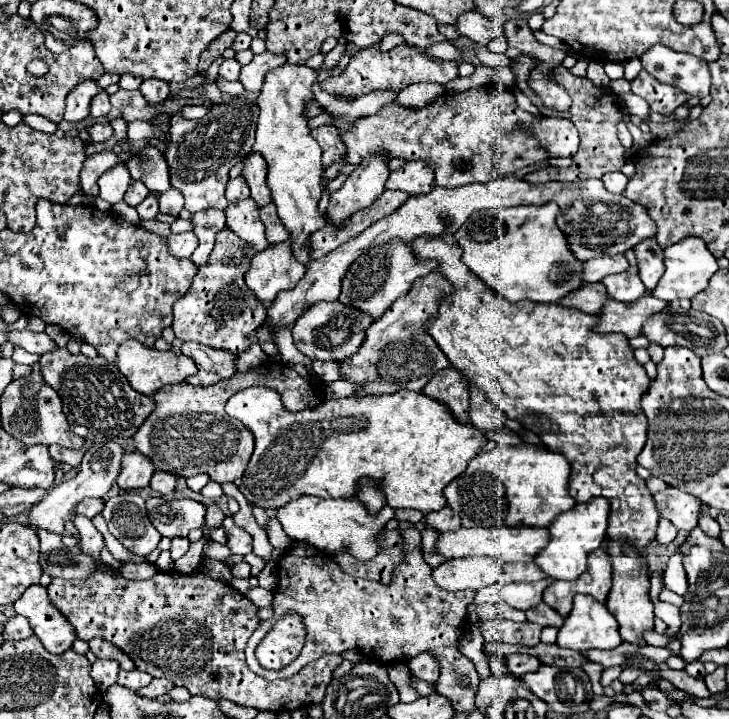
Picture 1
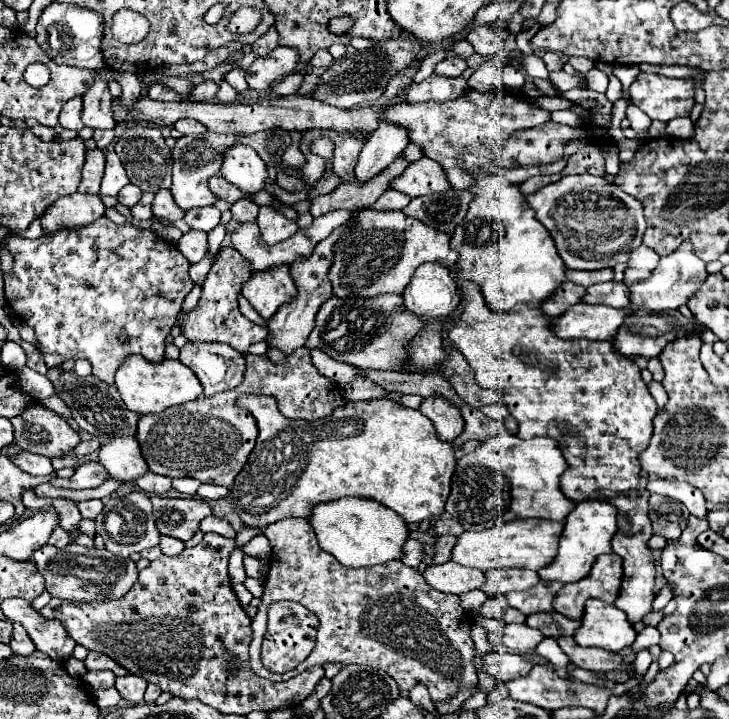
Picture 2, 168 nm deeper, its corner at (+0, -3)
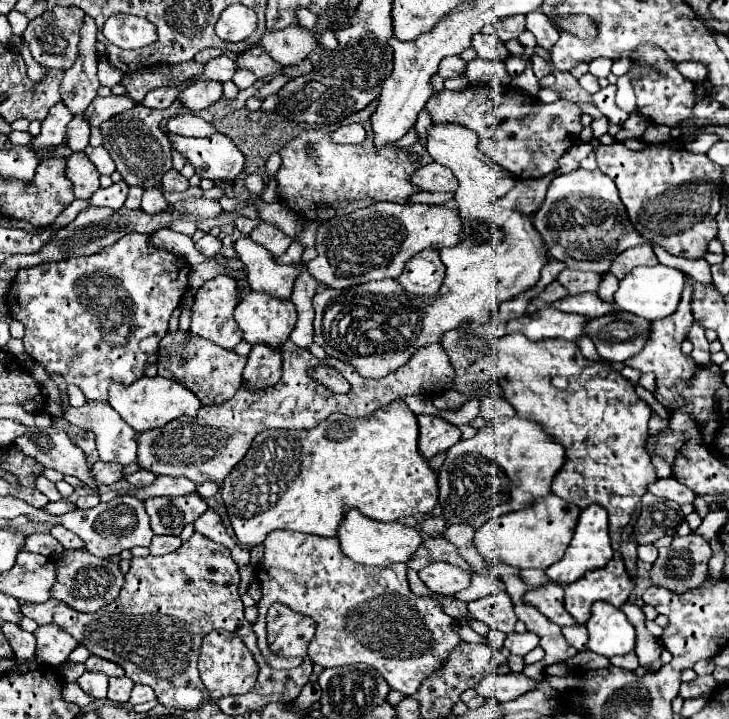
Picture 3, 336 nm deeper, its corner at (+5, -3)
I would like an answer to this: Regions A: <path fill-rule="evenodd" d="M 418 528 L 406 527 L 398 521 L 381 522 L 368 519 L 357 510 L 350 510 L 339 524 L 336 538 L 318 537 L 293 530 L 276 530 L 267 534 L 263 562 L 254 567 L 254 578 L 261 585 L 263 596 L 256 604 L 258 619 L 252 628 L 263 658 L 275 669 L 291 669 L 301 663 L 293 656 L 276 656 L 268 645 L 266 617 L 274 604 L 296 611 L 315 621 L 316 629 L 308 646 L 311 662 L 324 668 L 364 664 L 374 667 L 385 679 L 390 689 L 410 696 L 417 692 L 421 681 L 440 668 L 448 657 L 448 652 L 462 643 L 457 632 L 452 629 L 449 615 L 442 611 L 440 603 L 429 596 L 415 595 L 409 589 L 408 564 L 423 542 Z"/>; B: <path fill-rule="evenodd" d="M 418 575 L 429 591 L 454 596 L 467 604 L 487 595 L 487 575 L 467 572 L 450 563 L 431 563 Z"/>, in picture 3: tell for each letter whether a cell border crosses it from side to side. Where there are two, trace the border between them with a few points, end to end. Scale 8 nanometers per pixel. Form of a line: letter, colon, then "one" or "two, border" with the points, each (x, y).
A: two, border (336, 538), (342, 551), (354, 562), (377, 566), (392, 565), (394, 563), (407, 564)
B: two, border (472, 573), (468, 585), (454, 596)

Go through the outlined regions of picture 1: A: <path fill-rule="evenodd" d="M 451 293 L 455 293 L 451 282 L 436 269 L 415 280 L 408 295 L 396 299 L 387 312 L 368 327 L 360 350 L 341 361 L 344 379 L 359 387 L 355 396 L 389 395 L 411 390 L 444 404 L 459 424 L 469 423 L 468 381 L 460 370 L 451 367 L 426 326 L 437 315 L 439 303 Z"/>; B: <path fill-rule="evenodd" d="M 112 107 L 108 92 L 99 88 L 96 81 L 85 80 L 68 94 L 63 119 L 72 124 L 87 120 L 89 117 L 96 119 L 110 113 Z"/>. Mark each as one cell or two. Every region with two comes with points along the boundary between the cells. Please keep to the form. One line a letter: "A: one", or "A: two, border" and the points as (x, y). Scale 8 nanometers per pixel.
A: two, border (450, 367), (448, 366), (438, 371), (421, 388), (421, 392)
B: two, border (100, 88), (91, 98), (89, 106), (90, 116)

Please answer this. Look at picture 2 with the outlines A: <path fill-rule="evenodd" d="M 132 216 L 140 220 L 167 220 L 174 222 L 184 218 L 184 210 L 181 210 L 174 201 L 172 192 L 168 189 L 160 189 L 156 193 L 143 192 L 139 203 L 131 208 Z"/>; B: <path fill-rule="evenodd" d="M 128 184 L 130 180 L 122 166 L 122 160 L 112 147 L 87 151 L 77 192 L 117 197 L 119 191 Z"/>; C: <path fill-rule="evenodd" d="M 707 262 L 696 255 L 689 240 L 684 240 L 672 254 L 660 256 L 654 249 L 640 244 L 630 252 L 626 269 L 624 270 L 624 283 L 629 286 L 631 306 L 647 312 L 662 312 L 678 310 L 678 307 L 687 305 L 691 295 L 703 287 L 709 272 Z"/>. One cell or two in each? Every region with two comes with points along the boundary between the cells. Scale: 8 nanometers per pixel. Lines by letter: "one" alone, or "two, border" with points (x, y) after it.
A: two, border (155, 193), (151, 202), (153, 218)
B: two, border (103, 150), (105, 164), (98, 189), (99, 193)
C: two, border (661, 256), (658, 264), (647, 278), (629, 286)

